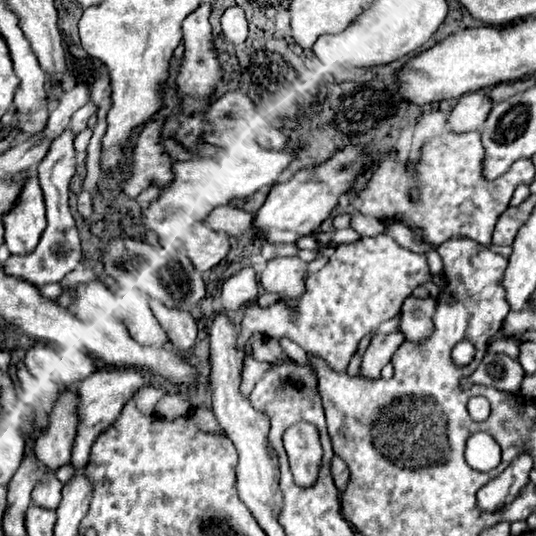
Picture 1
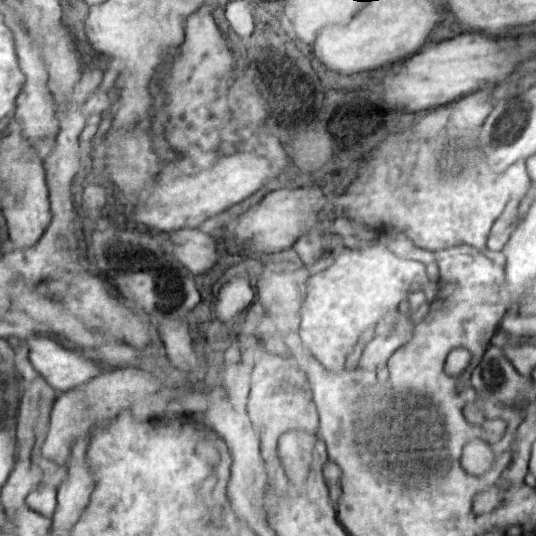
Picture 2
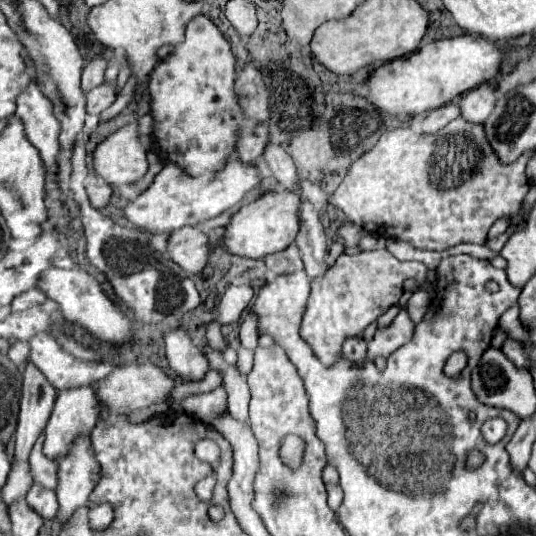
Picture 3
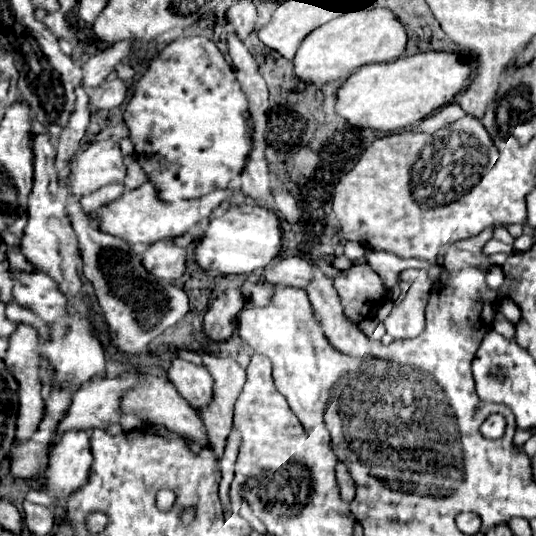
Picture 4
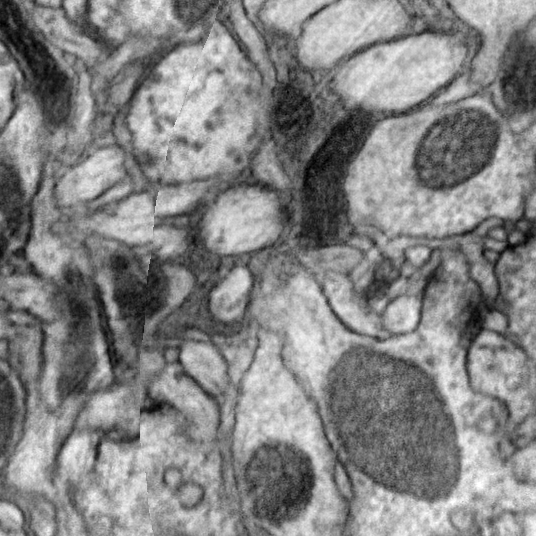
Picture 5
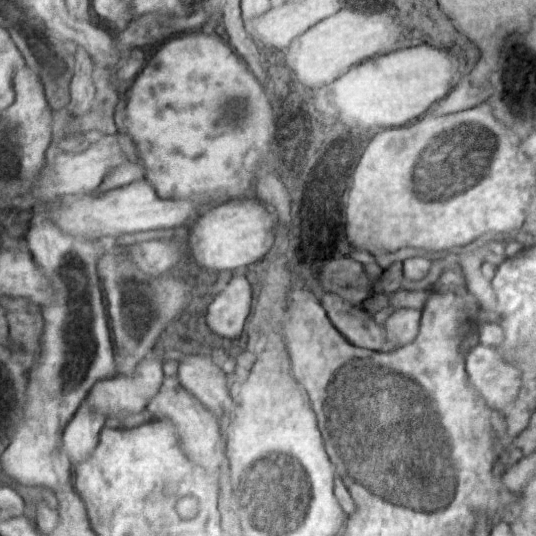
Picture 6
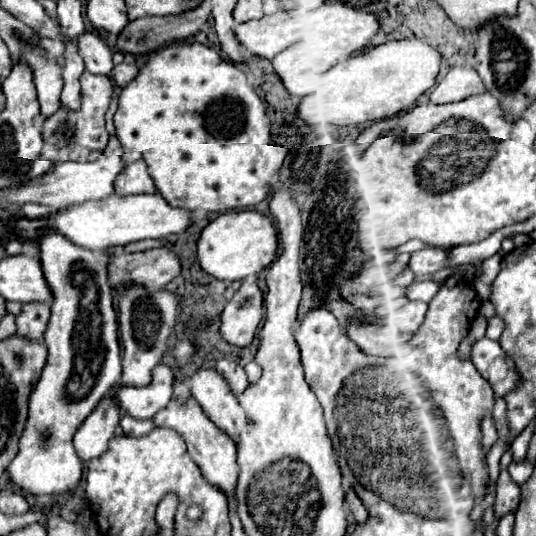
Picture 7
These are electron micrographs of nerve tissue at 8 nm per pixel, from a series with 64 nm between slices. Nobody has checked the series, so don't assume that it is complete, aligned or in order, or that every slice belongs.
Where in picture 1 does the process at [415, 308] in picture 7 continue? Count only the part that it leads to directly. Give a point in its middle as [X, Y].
[379, 354]

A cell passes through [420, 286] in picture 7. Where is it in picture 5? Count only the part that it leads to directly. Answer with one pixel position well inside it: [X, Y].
[399, 286]

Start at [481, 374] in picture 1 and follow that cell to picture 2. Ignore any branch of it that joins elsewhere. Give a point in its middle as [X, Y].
[494, 379]

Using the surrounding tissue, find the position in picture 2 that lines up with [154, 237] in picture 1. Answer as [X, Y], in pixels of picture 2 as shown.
[157, 231]

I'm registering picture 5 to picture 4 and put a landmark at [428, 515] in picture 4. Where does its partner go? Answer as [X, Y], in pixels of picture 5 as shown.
[422, 511]

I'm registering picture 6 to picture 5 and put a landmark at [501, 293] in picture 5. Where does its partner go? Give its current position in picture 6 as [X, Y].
[500, 306]

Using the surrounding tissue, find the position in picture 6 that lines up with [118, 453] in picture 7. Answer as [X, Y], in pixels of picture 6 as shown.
[107, 446]

